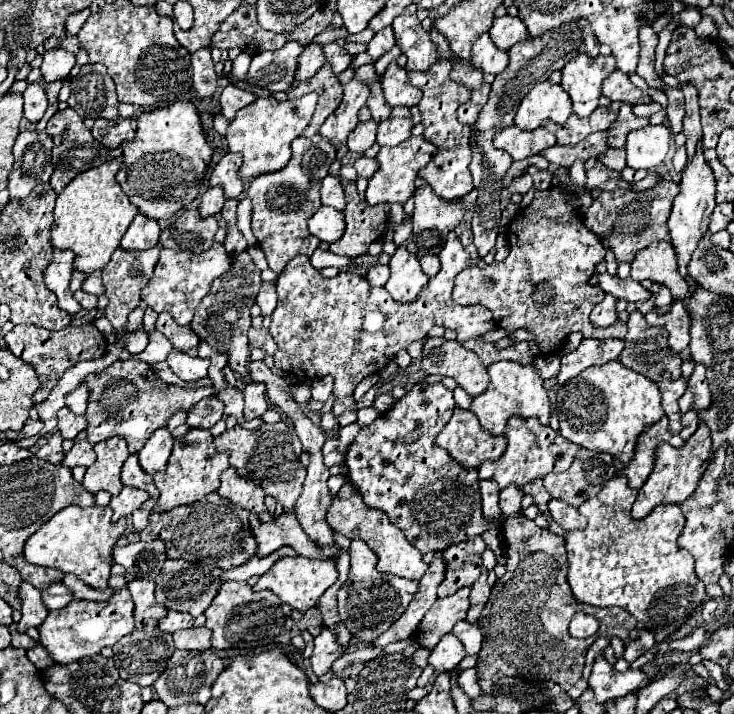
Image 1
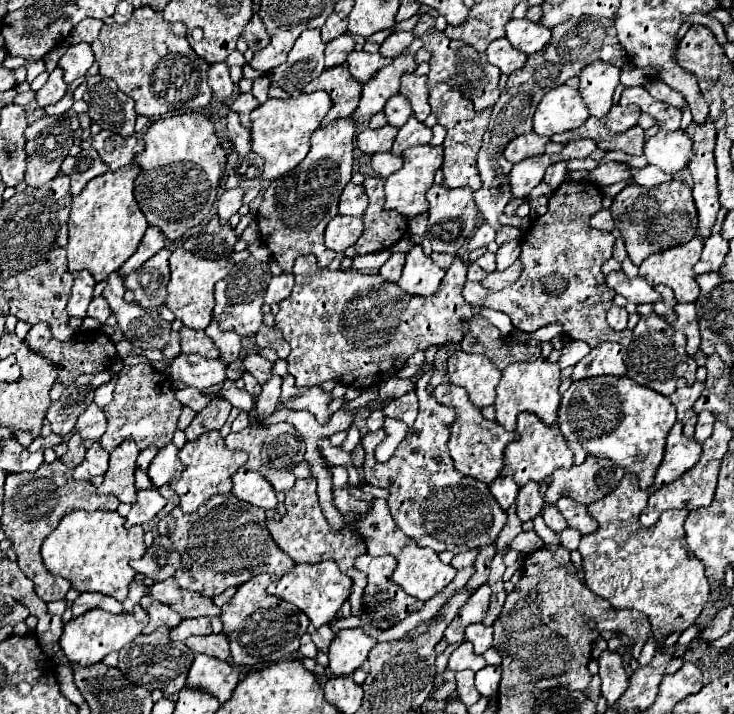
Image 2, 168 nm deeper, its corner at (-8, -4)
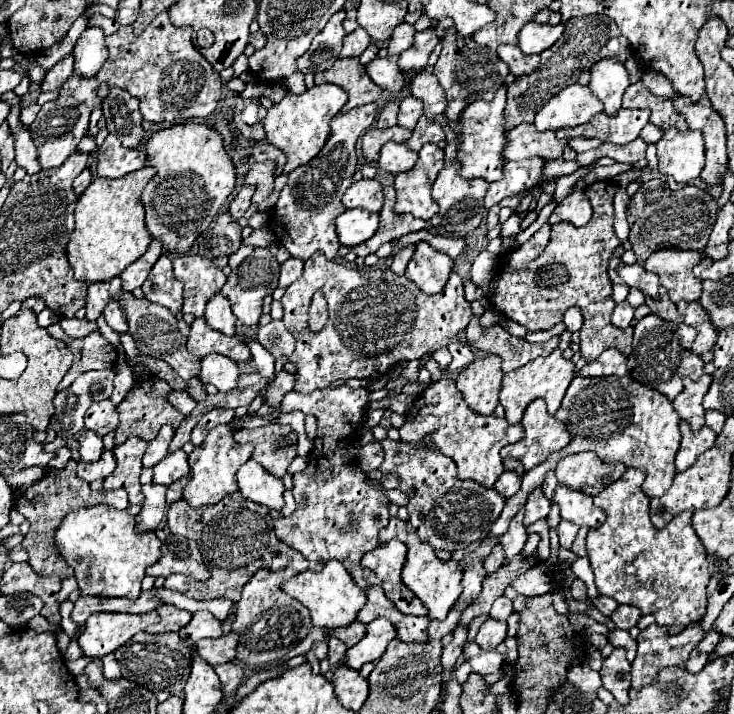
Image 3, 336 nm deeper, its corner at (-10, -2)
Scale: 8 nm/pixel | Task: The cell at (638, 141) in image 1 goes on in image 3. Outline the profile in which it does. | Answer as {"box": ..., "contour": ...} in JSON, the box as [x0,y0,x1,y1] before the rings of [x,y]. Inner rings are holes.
{"box":[658,131,704,183],"contour":[[[664,131],[658,141],[658,171],[674,177],[678,183],[688,183],[700,177],[704,169],[704,145],[698,131]]]}

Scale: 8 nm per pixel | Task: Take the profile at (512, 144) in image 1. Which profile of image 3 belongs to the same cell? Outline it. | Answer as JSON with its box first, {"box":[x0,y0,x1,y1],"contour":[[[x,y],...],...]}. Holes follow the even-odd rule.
{"box":[504,123,564,161],"contour":[[[522,123],[508,131],[508,147],[504,157],[508,161],[518,161],[524,157],[540,157],[544,161],[562,157],[564,141],[556,137],[554,131],[538,131],[534,125]]]}

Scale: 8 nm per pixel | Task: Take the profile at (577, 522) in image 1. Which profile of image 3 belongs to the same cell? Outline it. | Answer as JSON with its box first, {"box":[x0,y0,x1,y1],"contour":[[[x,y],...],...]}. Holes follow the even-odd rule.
{"box":[554,485,606,527],"contour":[[[566,485],[556,487],[554,503],[560,507],[562,519],[576,523],[576,525],[598,527],[606,519],[606,513],[592,503],[592,497],[588,497],[582,491],[570,489]]]}

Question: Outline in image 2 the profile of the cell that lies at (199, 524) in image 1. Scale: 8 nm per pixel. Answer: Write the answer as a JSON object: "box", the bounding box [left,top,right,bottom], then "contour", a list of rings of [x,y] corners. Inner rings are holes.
{"box":[158,493,294,597],"contour":[[[230,493],[214,495],[194,513],[182,513],[176,507],[158,521],[158,535],[166,535],[182,555],[182,563],[174,575],[180,587],[204,591],[208,597],[220,595],[226,587],[238,587],[258,573],[282,577],[294,567],[294,561],[272,541],[266,529],[264,509],[240,503],[240,499]]]}

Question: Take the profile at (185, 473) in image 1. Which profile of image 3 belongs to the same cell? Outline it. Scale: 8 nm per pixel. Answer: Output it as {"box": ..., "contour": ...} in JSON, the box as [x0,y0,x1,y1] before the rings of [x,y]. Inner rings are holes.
{"box":[184,425,252,507],"contour":[[[218,425],[214,427],[206,441],[198,447],[194,447],[194,451],[188,457],[190,469],[192,469],[192,477],[188,481],[188,485],[184,487],[184,499],[192,505],[192,507],[206,507],[206,505],[216,505],[220,503],[226,495],[238,491],[238,481],[236,481],[236,473],[238,469],[252,457],[252,445],[240,445],[232,439],[234,431],[230,425]]]}

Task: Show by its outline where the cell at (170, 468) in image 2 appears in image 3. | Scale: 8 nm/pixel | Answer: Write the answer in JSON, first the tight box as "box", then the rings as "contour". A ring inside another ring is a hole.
{"box":[154,449,190,487],"contour":[[[178,449],[154,465],[154,483],[168,487],[170,483],[174,483],[180,477],[186,477],[188,473],[190,465],[186,461],[186,453]]]}

